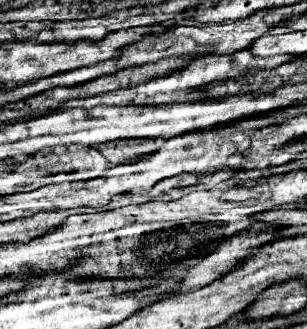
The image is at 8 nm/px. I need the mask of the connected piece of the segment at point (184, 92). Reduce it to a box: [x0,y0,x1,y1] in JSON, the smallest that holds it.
[96,50,286,106]

